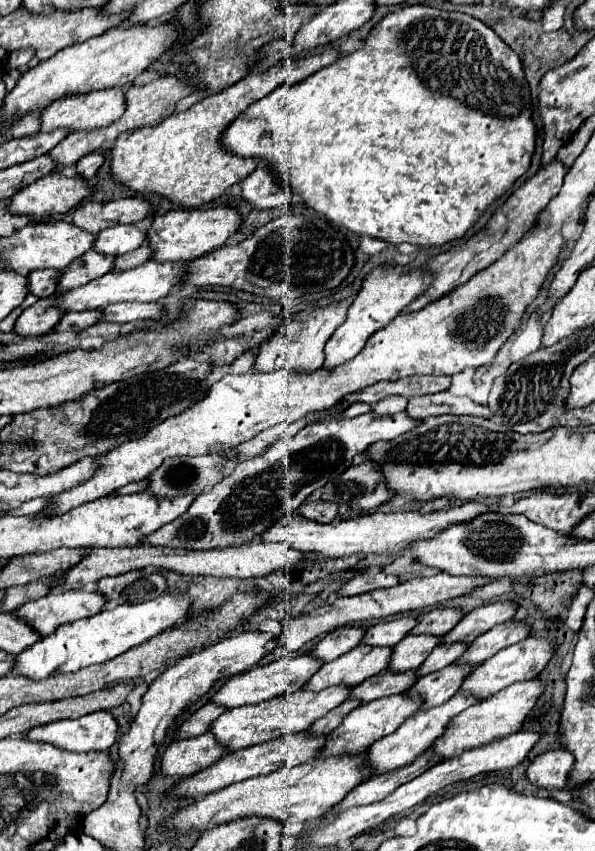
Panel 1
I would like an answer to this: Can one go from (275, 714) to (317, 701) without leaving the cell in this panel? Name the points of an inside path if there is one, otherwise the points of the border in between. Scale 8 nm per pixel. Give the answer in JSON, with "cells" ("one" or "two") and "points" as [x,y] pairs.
{"cells":"one","points":[[280,717],[302,722]]}

